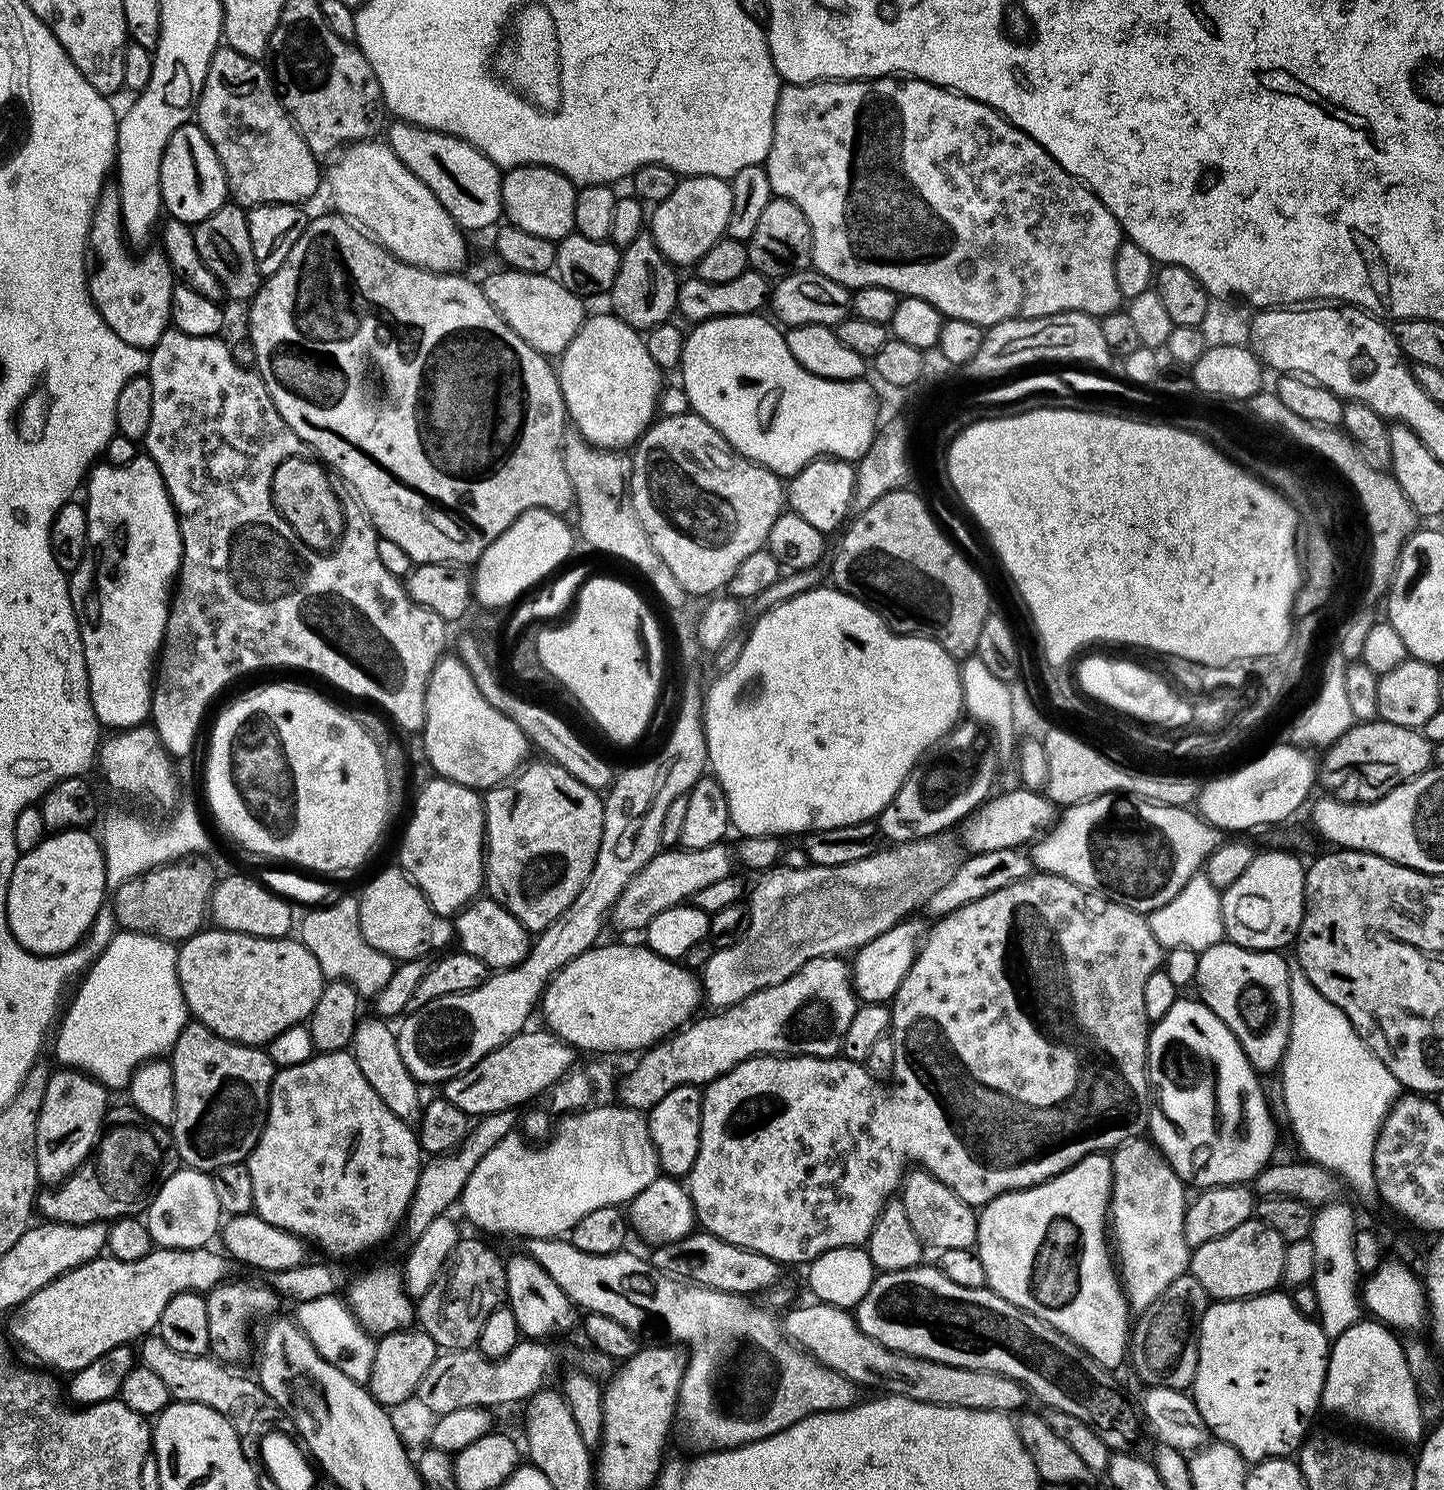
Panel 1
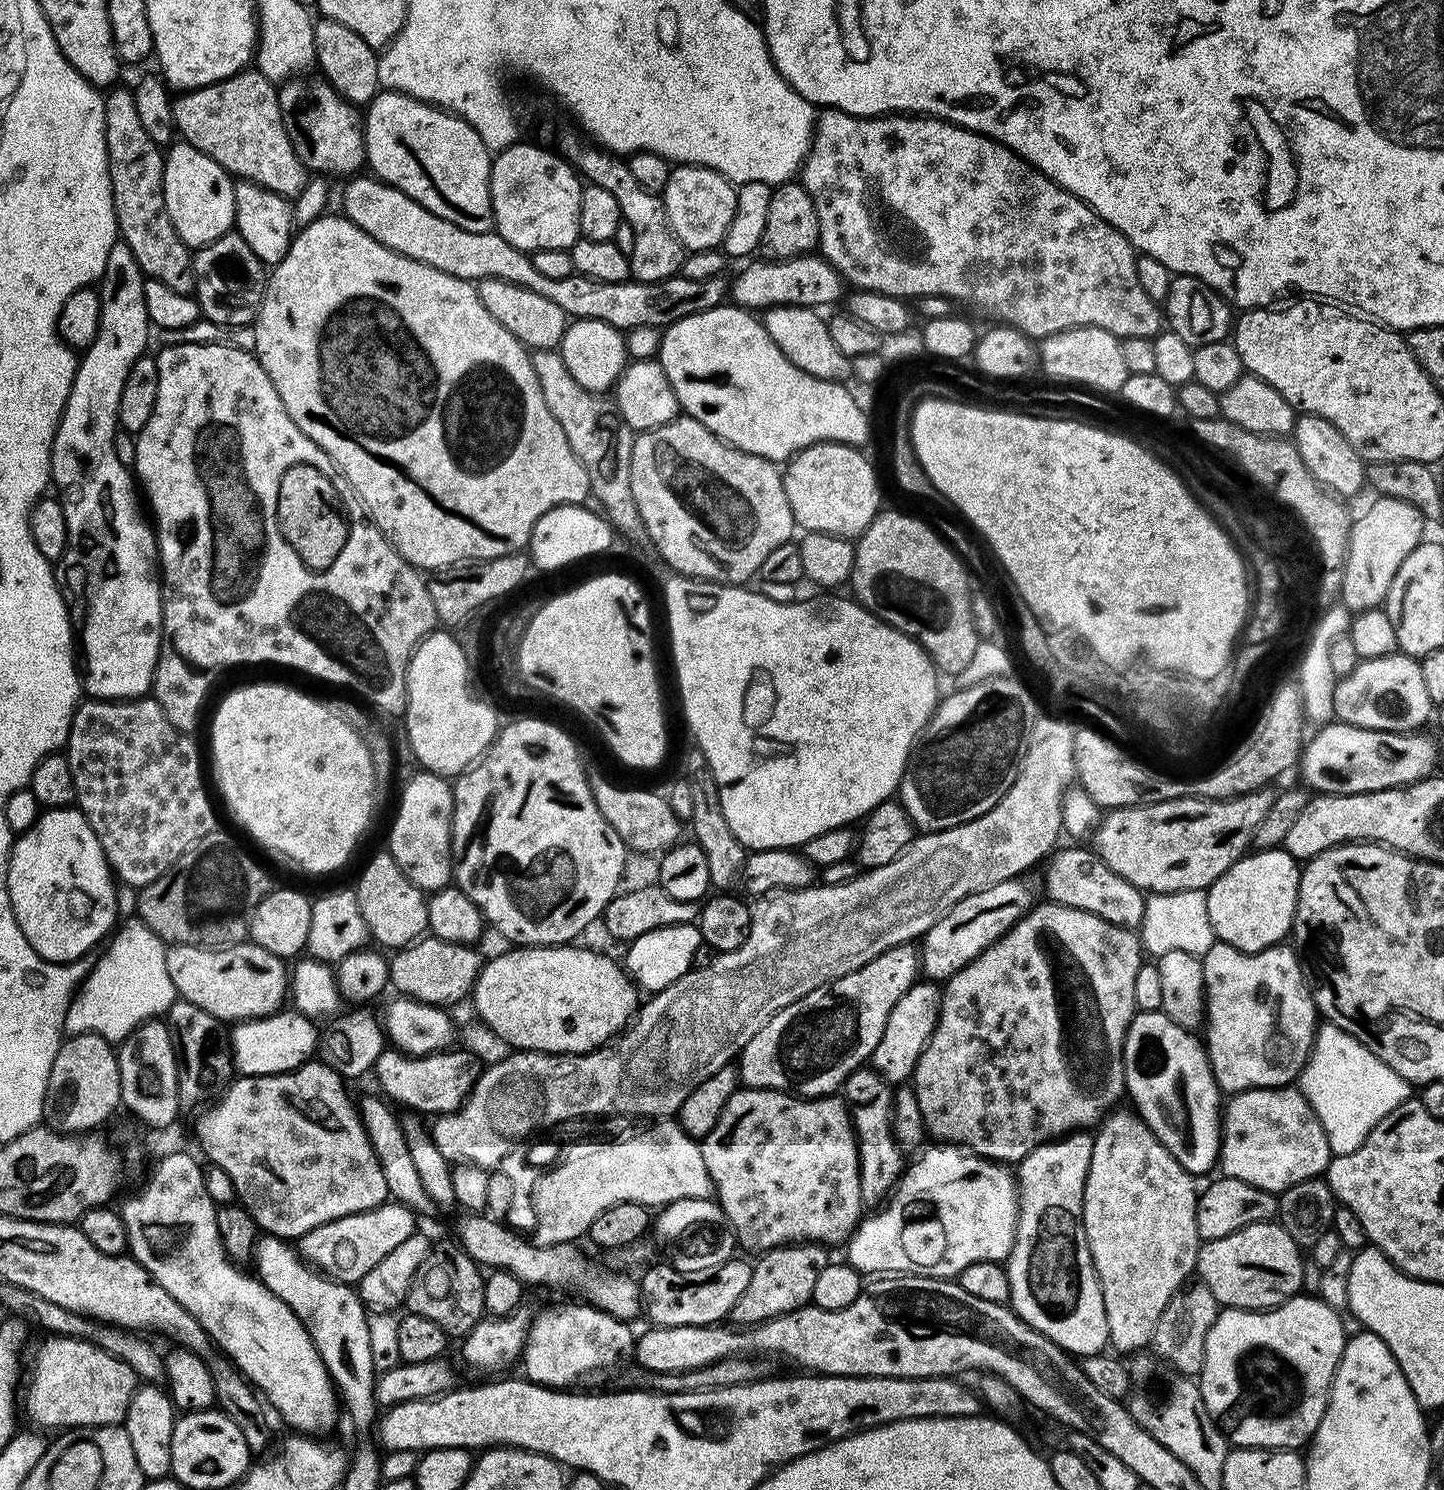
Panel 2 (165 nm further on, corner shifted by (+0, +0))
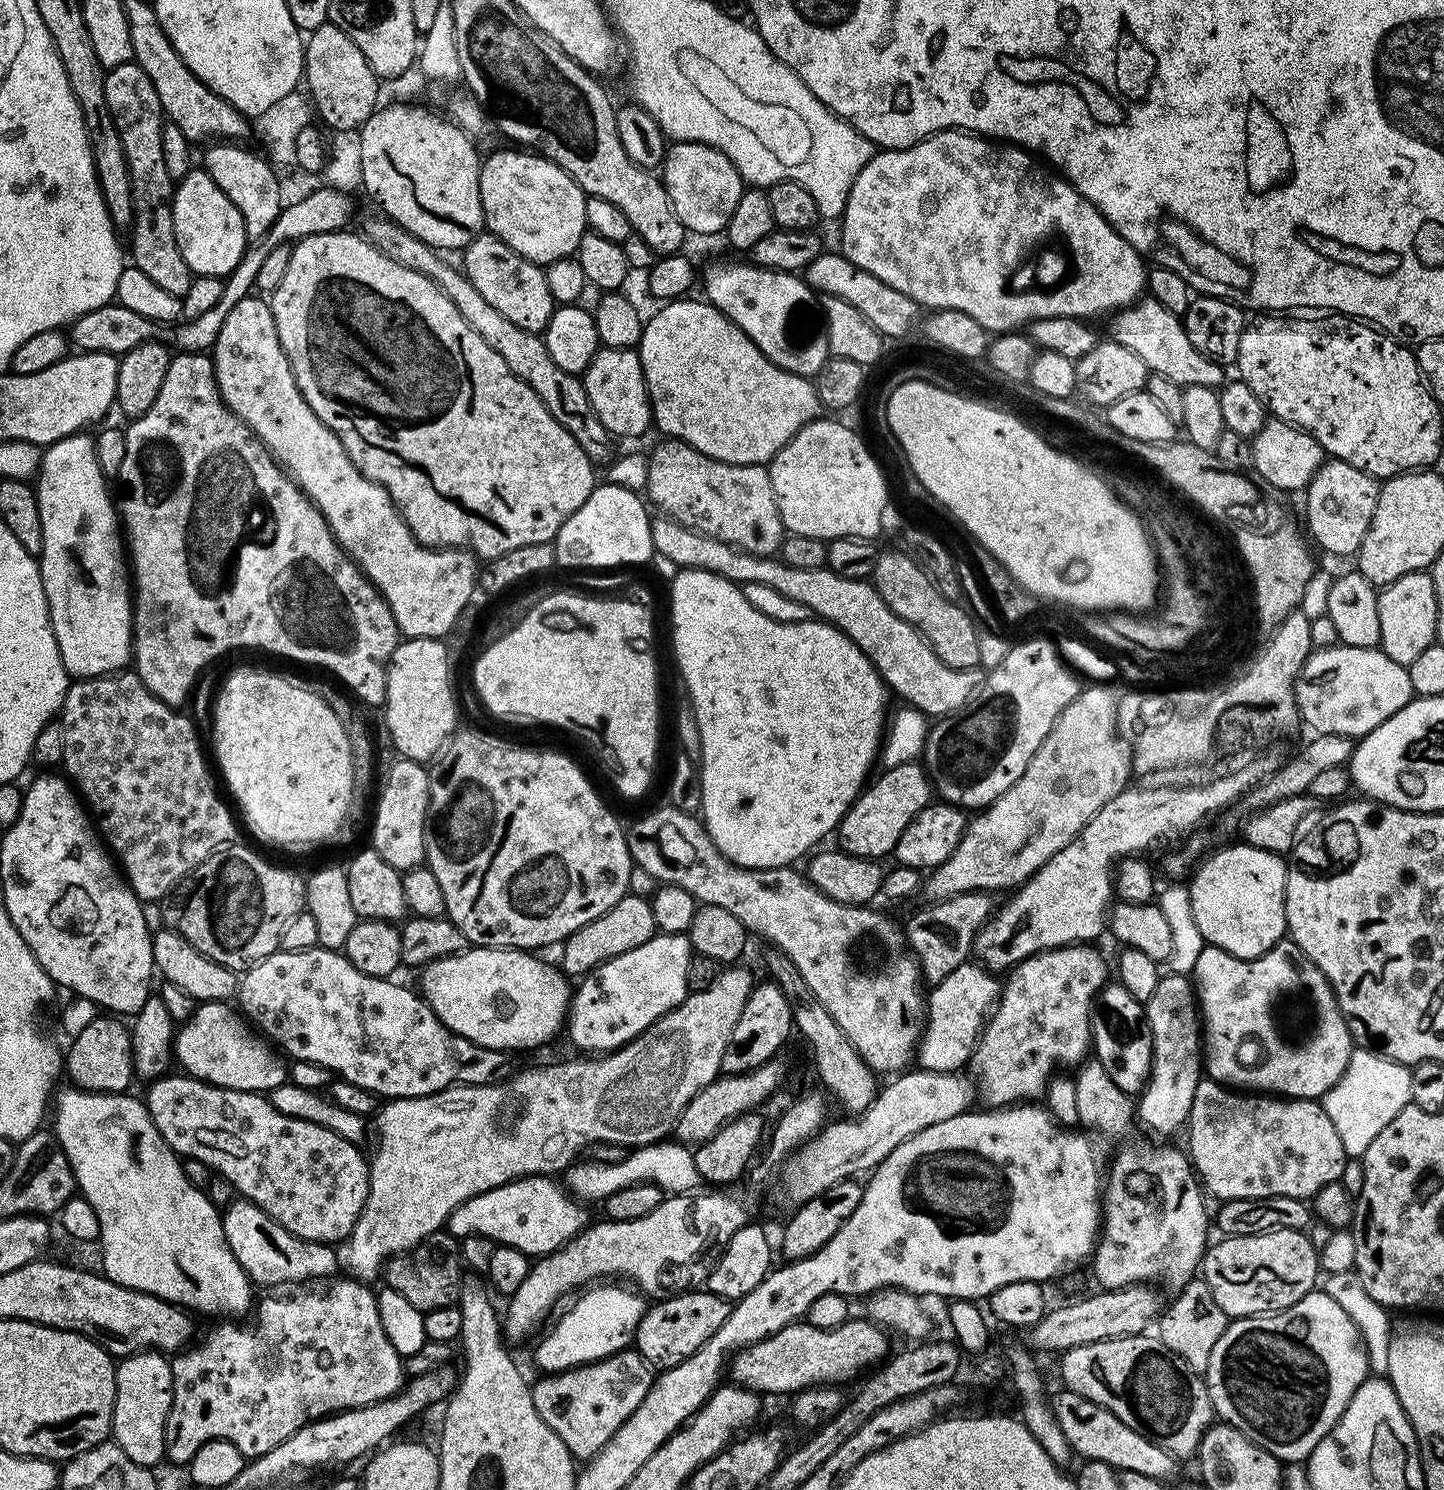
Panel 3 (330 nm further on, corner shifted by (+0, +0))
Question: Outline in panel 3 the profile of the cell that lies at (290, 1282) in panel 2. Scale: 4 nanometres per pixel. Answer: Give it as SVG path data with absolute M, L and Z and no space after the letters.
M243 1198L233 1199L232 1203L223 1209L222 1219L226 1242L253 1285L296 1286L301 1282L311 1281L308 1280L311 1276L328 1278L335 1273L332 1272L336 1268L335 1247L316 1244L313 1240L303 1240L290 1234L290 1230L278 1226L278 1222L274 1222L274 1218L270 1218L270 1214L266 1214L266 1210L262 1210L254 1202Z

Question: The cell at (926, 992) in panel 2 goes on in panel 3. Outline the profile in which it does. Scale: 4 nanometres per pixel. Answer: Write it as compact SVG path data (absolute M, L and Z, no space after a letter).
M965 962L941 984L935 985L931 989L932 993L927 993L924 1031L914 1053L923 1071L956 1074L961 1071L963 1064L965 1067L969 1063L987 1016L999 997L999 989L999 981L993 973L979 963Z

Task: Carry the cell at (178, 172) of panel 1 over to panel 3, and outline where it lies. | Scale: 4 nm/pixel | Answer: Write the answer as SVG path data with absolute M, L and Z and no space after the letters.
M200 166L193 167L175 185L172 221L178 250L189 272L197 277L227 278L239 266L250 244L238 206L226 198L211 174Z

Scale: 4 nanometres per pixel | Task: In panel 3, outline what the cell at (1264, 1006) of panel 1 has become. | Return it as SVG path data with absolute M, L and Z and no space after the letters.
M1285 938L1279 944L1275 944L1268 952L1256 956L1253 960L1243 960L1237 956L1231 956L1226 950L1205 946L1198 955L1194 969L1194 987L1198 993L1198 1007L1202 1013L1202 1064L1206 1069L1209 1080L1215 1080L1218 1084L1235 1086L1240 1090L1259 1090L1264 1094L1275 1094L1280 1098L1293 1100L1319 1101L1342 1078L1346 1066L1350 1062L1354 1051L1354 1037L1348 1028L1348 1022L1340 1012L1336 1001L1336 995L1332 993L1332 987L1328 979L1318 970L1318 966L1291 939Z

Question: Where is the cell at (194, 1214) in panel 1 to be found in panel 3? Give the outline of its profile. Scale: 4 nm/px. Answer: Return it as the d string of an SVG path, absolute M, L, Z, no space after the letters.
M75 1086L67 1087L54 1100L54 1135L70 1162L79 1195L98 1214L98 1247L104 1251L103 1275L115 1284L148 1292L192 1314L244 1316L251 1308L253 1311L254 1285L226 1242L221 1213L210 1202L207 1191L195 1188L190 1178L186 1178L181 1157L158 1134L147 1103L143 1099L135 1100L132 1094L85 1092Z

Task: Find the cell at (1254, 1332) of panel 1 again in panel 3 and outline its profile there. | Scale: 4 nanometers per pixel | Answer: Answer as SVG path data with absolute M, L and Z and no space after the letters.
M1313 1290L1306 1293L1298 1302L1294 1302L1294 1306L1283 1308L1280 1312L1263 1316L1241 1316L1233 1319L1222 1334L1222 1338L1218 1338L1218 1342L1214 1346L1214 1354L1210 1354L1206 1383L1213 1413L1223 1423L1237 1428L1247 1440L1252 1440L1259 1448L1265 1448L1269 1454L1281 1462L1287 1462L1287 1460L1304 1462L1318 1446L1318 1442L1322 1442L1322 1438L1328 1435L1328 1431L1338 1422L1338 1418L1342 1418L1346 1406L1350 1406L1350 1398L1354 1398L1358 1386L1362 1386L1362 1382L1368 1379L1369 1375L1366 1346L1358 1326L1354 1326L1354 1322L1350 1322L1350 1314L1346 1314L1346 1310L1342 1310L1342 1306L1338 1306L1338 1302L1334 1302L1334 1298L1327 1296L1323 1290Z

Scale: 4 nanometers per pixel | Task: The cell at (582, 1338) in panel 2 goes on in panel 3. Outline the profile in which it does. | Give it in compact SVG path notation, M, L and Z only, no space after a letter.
M635 1350L615 1352L604 1360L569 1368L567 1372L545 1375L531 1385L534 1410L566 1442L573 1457L591 1458L610 1442L612 1435L642 1406L642 1398L652 1389L650 1365Z

